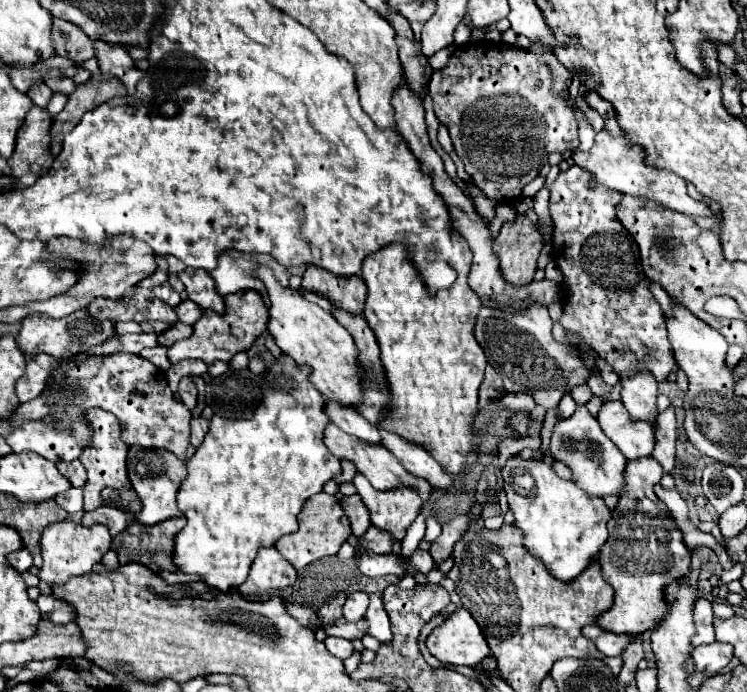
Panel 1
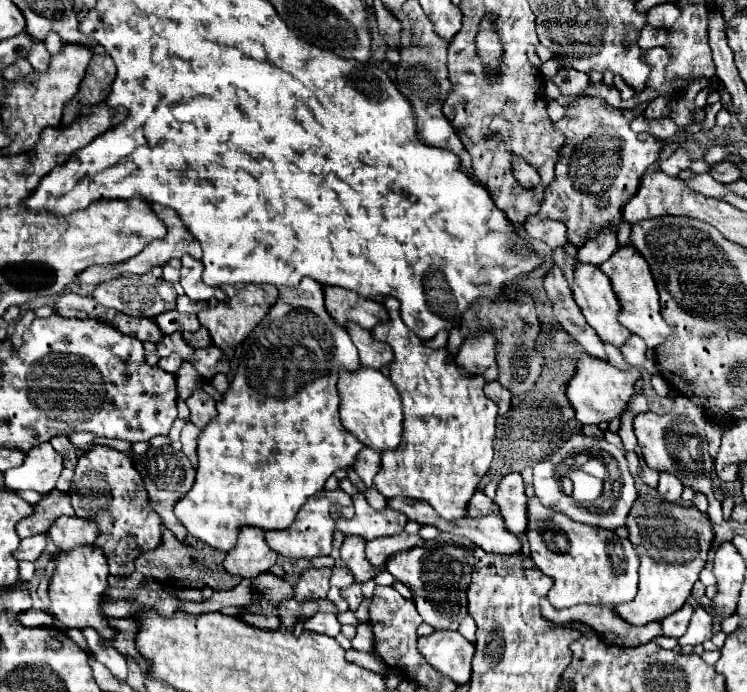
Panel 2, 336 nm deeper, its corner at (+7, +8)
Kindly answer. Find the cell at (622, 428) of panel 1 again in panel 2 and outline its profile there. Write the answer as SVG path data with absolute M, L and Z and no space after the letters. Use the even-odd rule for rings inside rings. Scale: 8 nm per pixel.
M677 396L674 399L671 414L682 417L672 417L672 415L656 415L656 413L640 413L634 417L634 433L638 437L638 445L644 449L642 457L648 467L654 471L668 471L676 475L684 487L692 487L694 491L702 491L712 503L714 493L712 493L712 465L714 459L708 453L708 439L706 439L706 421L704 421L704 411L696 405L692 405L687 397Z

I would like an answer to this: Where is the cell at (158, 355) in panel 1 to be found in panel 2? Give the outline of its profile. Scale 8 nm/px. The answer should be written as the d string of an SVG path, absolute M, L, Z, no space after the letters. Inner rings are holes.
M172 353L170 357L162 357L160 361L158 361L158 365L162 367L162 369L166 369L166 371L170 371L170 373L176 373L178 369L180 369L180 357L176 357L176 353Z

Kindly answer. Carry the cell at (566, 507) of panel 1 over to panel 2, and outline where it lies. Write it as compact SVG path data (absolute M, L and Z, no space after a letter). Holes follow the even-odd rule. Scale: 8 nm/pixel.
M536 497L528 505L528 531L546 533L548 539L528 539L532 561L536 567L554 579L548 599L554 609L574 607L580 603L590 605L610 605L616 607L624 601L632 601L638 591L638 567L640 559L634 551L634 545L628 539L596 529L590 525L578 525L576 521L564 517L562 513L552 513L544 509ZM554 537L564 537L564 543L552 543Z

